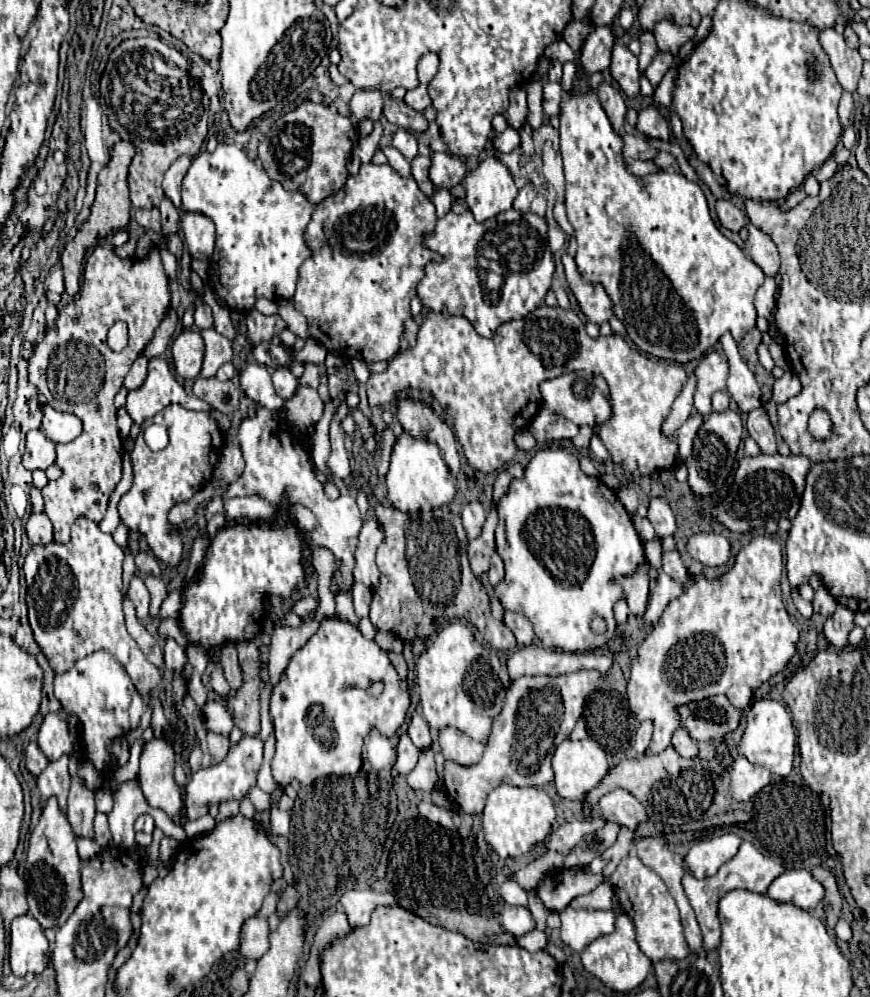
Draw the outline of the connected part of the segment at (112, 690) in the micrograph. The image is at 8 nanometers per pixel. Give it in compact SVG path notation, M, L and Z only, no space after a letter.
M105 650L93 652L81 660L77 660L69 672L55 676L55 698L63 704L65 712L79 716L81 754L85 758L89 758L99 772L107 770L107 774L109 774L115 770L115 764L111 762L109 752L107 752L107 742L111 738L123 736L131 730L127 708L129 708L135 692L137 690L129 678L129 674L125 674L123 666Z

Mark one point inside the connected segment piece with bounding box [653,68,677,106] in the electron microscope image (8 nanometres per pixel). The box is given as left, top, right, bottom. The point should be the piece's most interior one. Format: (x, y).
(663, 92)

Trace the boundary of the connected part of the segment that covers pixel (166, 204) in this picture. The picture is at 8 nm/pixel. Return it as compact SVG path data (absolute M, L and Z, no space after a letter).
M163 198L159 204L159 212L161 212L161 226L163 226L163 236L167 234L175 234L179 230L179 210L173 206L173 202L169 202L169 198Z

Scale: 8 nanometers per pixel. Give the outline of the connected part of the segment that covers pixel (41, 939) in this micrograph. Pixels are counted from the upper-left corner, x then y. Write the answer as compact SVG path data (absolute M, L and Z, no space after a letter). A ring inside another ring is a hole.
M19 916L11 924L11 944L9 944L9 962L15 976L41 974L51 958L49 942L31 916Z

